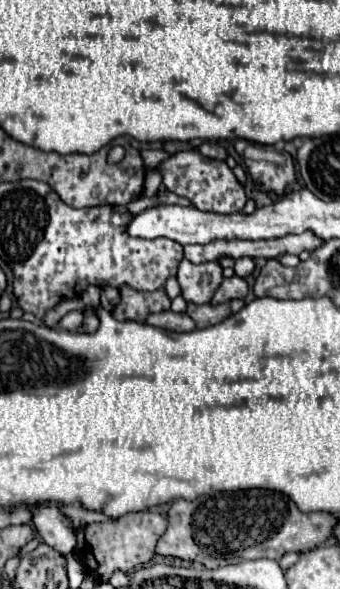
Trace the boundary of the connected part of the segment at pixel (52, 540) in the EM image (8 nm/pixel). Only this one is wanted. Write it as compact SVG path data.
M41 504L33 516L33 524L43 542L55 548L59 554L69 554L75 548L75 530L69 520L59 512L57 504Z

